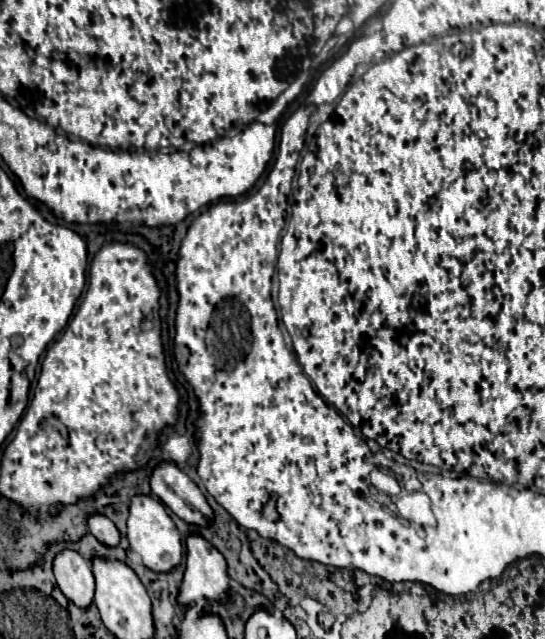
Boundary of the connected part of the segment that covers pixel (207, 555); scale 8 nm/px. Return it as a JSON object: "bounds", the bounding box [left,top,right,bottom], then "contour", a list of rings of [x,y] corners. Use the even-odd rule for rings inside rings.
{"bounds":[179,533,229,605],"contour":[[[189,533],[187,545],[187,569],[179,589],[179,603],[191,605],[195,601],[225,601],[229,589],[227,563],[223,555],[201,535]]]}

